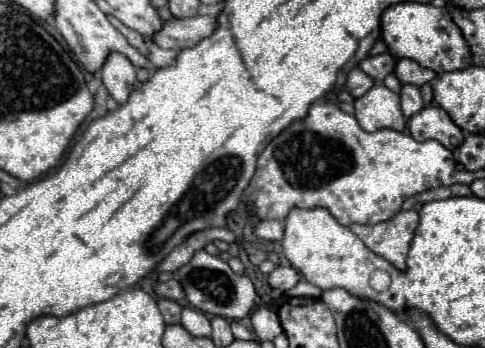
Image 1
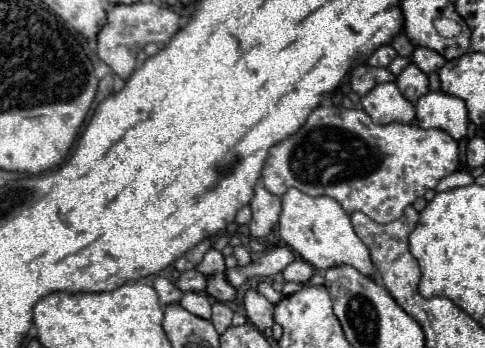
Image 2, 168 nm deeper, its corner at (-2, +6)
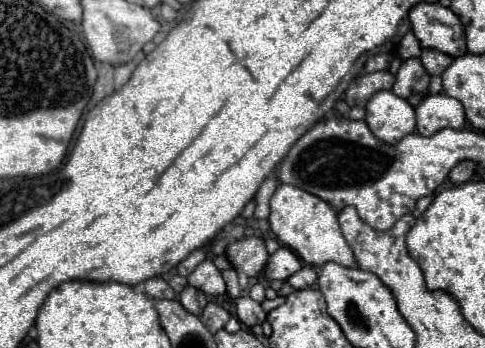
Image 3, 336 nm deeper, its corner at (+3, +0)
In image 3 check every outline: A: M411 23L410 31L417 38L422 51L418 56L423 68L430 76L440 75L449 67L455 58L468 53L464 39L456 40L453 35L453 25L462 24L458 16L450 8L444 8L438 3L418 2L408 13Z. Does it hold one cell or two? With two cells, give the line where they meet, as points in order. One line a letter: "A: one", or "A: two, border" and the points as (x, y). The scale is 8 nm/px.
A: two, border (422, 49), (436, 49), (446, 53), (453, 59)

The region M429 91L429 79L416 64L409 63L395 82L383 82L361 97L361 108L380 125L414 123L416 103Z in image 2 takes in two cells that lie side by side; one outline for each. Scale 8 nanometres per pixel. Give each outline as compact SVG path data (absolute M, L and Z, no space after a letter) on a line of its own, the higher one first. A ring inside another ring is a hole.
M409 63L402 70L400 75L396 77L395 83L400 89L400 93L412 105L416 105L417 100L429 91L428 75L413 63Z
M383 82L383 84L377 84L375 88L372 88L368 94L361 97L361 108L368 113L370 119L380 125L393 124L398 122L399 124L414 123L416 119L416 107L412 105L404 95L400 93L400 89L395 82Z

